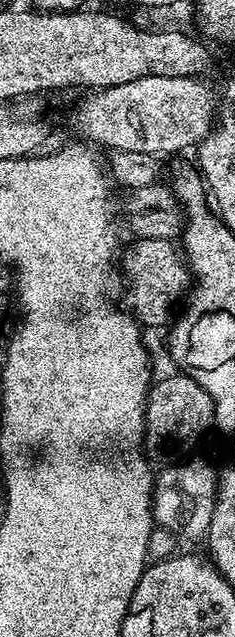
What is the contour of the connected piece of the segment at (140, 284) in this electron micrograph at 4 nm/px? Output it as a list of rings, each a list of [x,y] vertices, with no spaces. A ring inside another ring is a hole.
[[[135,239],[133,243],[126,256],[125,307],[133,313],[143,329],[165,329],[175,319],[178,299],[182,295],[183,299],[191,287],[190,265],[186,263],[181,247],[173,240]]]

